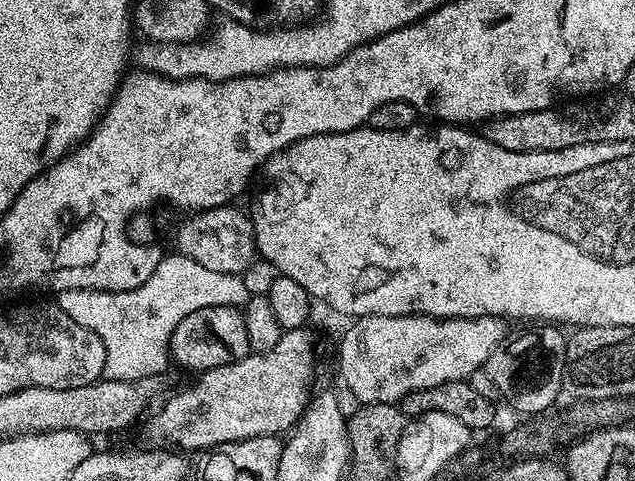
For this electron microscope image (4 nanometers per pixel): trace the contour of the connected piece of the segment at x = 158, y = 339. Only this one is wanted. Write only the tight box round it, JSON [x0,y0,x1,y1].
[55,253,251,381]

